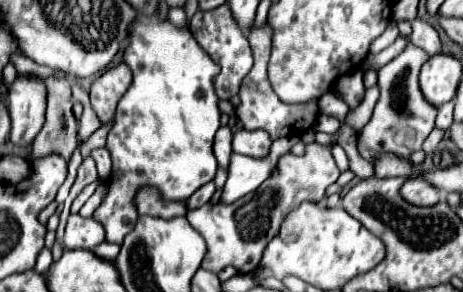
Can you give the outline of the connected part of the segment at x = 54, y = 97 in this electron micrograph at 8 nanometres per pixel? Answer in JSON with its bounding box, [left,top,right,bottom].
[32,79,76,159]

